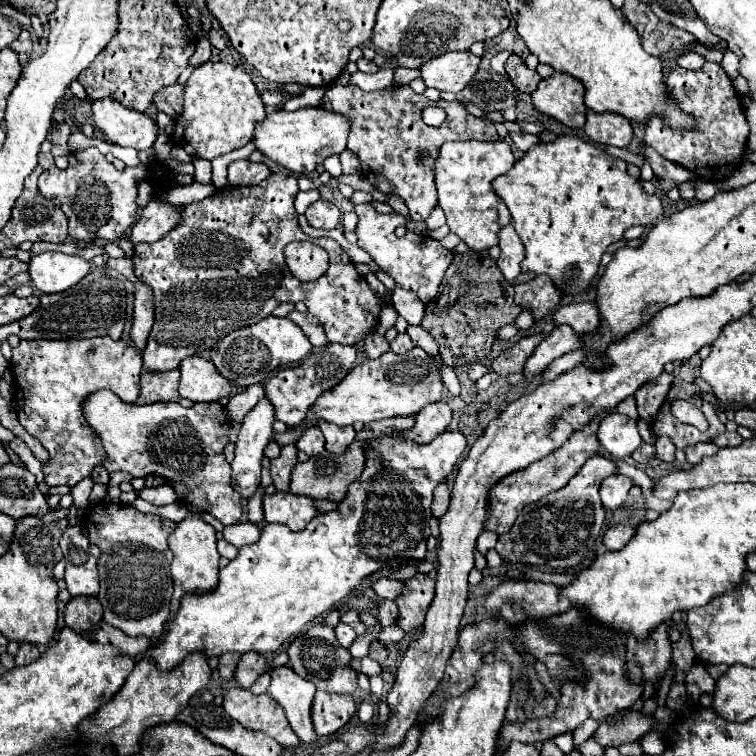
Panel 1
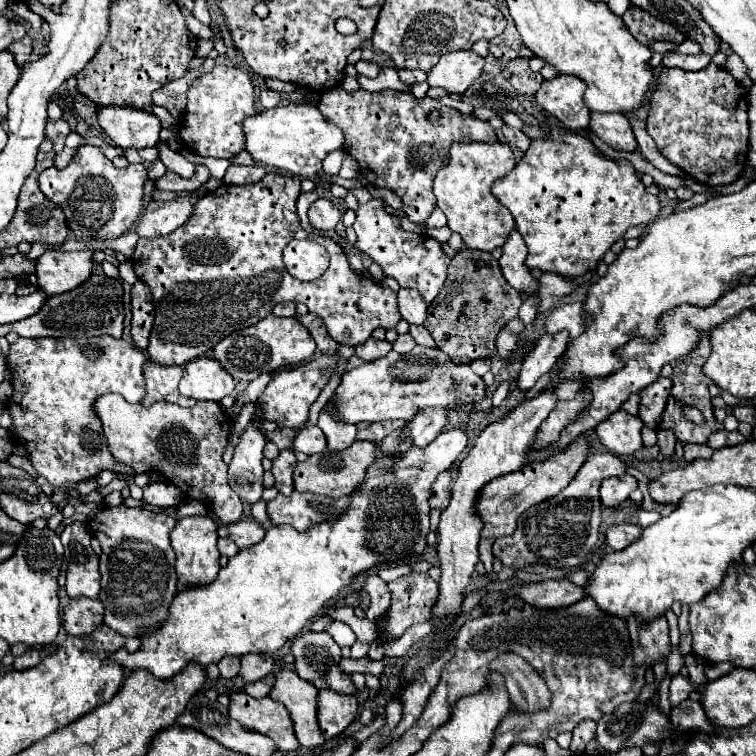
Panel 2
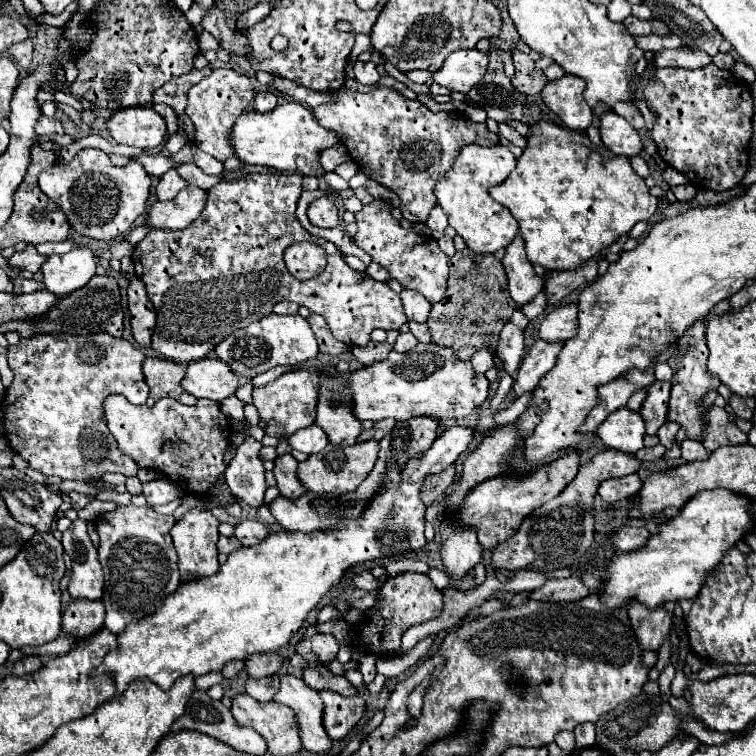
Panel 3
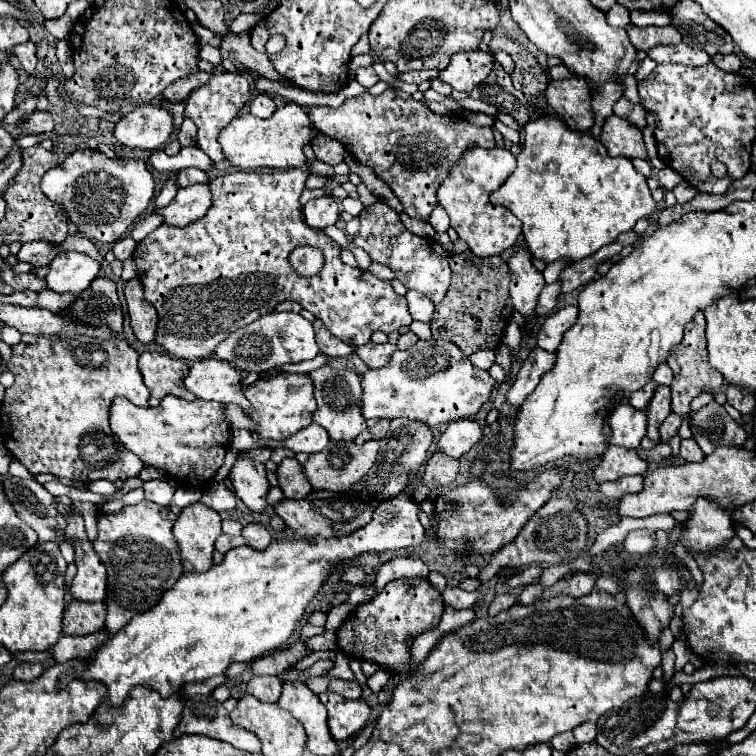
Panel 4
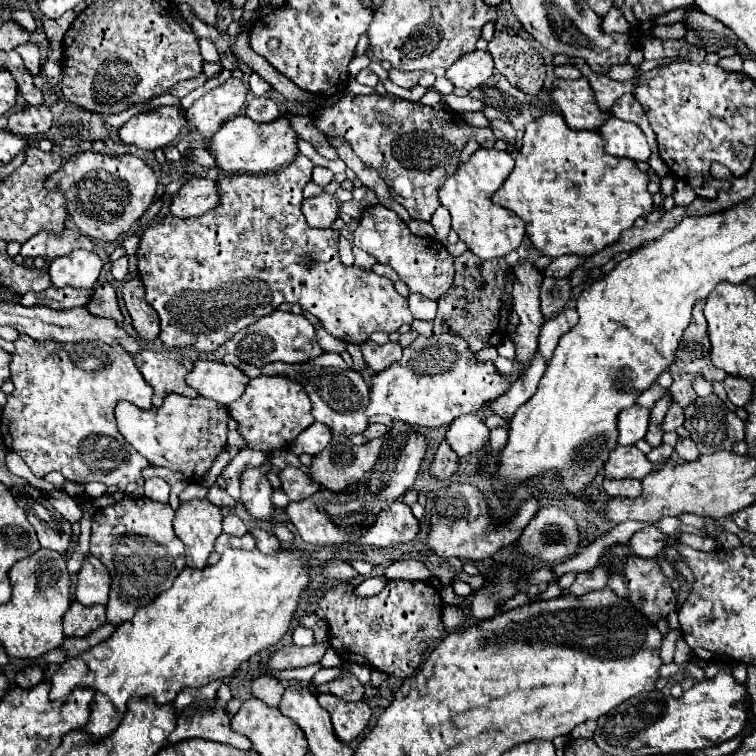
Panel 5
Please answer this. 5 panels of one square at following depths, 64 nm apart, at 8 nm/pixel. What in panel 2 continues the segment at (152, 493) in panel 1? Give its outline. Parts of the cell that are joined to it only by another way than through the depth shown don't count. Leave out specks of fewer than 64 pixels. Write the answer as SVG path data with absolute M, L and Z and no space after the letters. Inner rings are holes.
M154 482L144 486L144 500L152 506L168 508L168 506L178 506L182 502L180 490L174 488L172 482Z

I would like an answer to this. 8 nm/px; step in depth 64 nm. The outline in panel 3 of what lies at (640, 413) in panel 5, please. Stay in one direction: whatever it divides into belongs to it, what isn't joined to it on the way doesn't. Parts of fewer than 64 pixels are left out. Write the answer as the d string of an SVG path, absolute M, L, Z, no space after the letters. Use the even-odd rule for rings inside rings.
M620 408L598 426L596 434L608 448L634 454L644 446L644 420L638 412Z

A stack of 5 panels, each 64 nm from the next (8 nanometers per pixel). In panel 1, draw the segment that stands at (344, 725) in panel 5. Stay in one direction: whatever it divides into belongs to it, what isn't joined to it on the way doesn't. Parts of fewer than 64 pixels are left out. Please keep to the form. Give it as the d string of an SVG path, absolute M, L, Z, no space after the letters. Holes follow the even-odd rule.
M316 692L312 702L312 724L318 736L328 736L340 730L356 712L352 696Z

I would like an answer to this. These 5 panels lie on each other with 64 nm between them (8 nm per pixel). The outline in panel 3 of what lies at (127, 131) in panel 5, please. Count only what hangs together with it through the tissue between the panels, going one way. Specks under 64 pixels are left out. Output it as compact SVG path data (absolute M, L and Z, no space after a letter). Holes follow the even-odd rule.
M126 108L106 120L110 136L118 144L156 148L166 136L166 122L152 108Z

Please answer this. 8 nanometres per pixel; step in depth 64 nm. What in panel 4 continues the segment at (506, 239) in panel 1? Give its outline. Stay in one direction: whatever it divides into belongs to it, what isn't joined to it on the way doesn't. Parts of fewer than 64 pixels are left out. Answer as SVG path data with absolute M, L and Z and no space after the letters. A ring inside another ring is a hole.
M522 246L514 248L514 254L508 260L508 268L512 276L510 296L512 296L514 310L526 316L528 324L534 324L536 322L534 306L536 306L538 294L544 288L544 276L532 266L532 256Z

